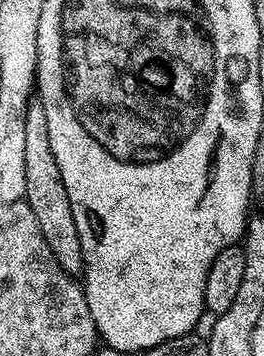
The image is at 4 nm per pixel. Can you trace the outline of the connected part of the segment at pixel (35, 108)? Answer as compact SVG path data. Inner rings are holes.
M32 100L25 112L25 200L29 208L33 208L33 217L37 219L37 225L41 228L41 236L45 236L45 244L49 244L49 252L53 252L60 268L65 274L78 275L83 269L81 236L77 236L77 220L73 220L69 192L65 192L65 180L61 180L61 168L57 168L53 148L49 145L49 120L45 120L45 108L38 100Z

